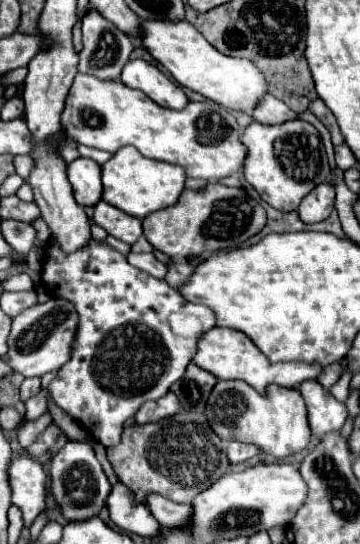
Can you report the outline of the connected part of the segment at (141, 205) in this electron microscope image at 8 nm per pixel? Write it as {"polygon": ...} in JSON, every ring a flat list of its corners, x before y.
{"polygon":[[122,147,102,165,102,199,132,217,144,219,152,211,174,205,182,193,184,181,186,175,182,167,142,157,134,147]]}

